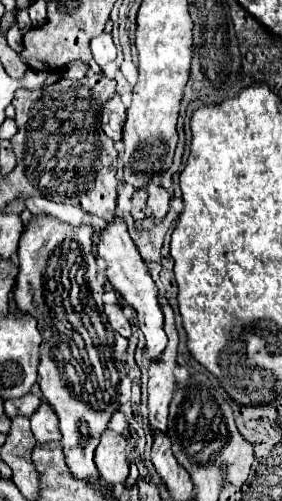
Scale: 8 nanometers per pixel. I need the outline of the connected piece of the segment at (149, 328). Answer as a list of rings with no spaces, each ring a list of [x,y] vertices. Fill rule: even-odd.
[[[116,217],[112,223],[108,223],[108,227],[102,231],[100,241],[98,241],[98,253],[100,253],[100,257],[108,265],[108,269],[106,269],[108,281],[124,297],[124,301],[136,309],[138,327],[144,333],[144,351],[146,351],[146,357],[150,361],[158,361],[158,357],[162,355],[162,351],[166,347],[166,341],[168,341],[166,333],[162,329],[164,315],[162,315],[162,309],[158,307],[158,287],[154,285],[154,281],[152,281],[150,273],[148,273],[148,267],[142,261],[142,257],[140,257],[140,253],[138,253],[138,249],[134,245],[134,241],[128,235],[126,223],[120,217]]]

